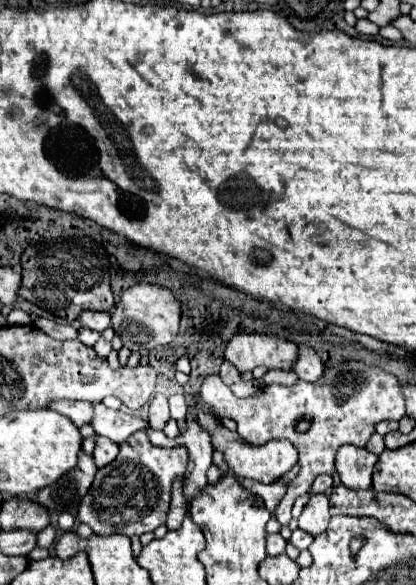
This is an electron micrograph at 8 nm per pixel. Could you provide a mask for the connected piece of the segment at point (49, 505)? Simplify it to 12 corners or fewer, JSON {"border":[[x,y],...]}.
{"border":[[81,451],[75,469],[39,491],[37,503],[53,523],[77,515],[97,465]]}

